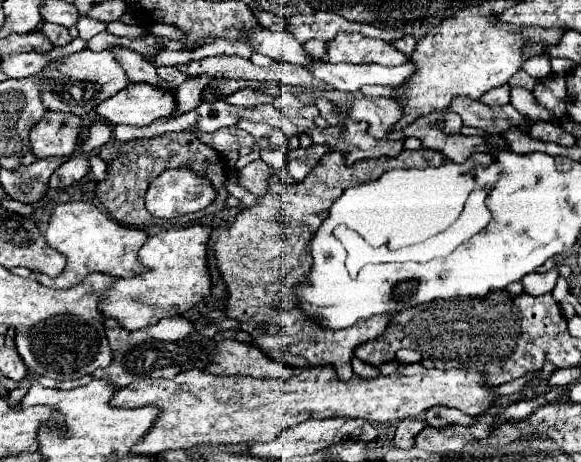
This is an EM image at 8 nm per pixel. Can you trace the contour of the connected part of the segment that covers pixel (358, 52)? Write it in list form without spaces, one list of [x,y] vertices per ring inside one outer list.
[[[339,33],[327,43],[327,57],[331,63],[381,63],[381,65],[403,65],[407,57],[393,45],[363,37],[359,33]]]

